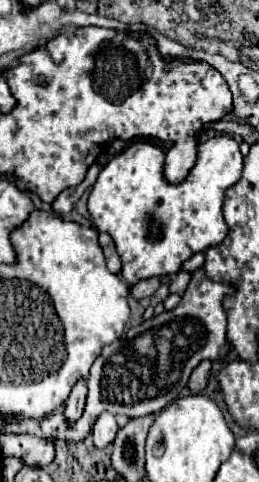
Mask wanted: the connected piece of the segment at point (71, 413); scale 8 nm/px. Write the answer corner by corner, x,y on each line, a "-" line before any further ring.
79,381
79,383
73,387
73,391
71,391
71,395
69,395
67,403
65,403
63,415
67,417
67,421
75,423
75,421
83,415
83,409
85,409
85,397
87,397
85,381

